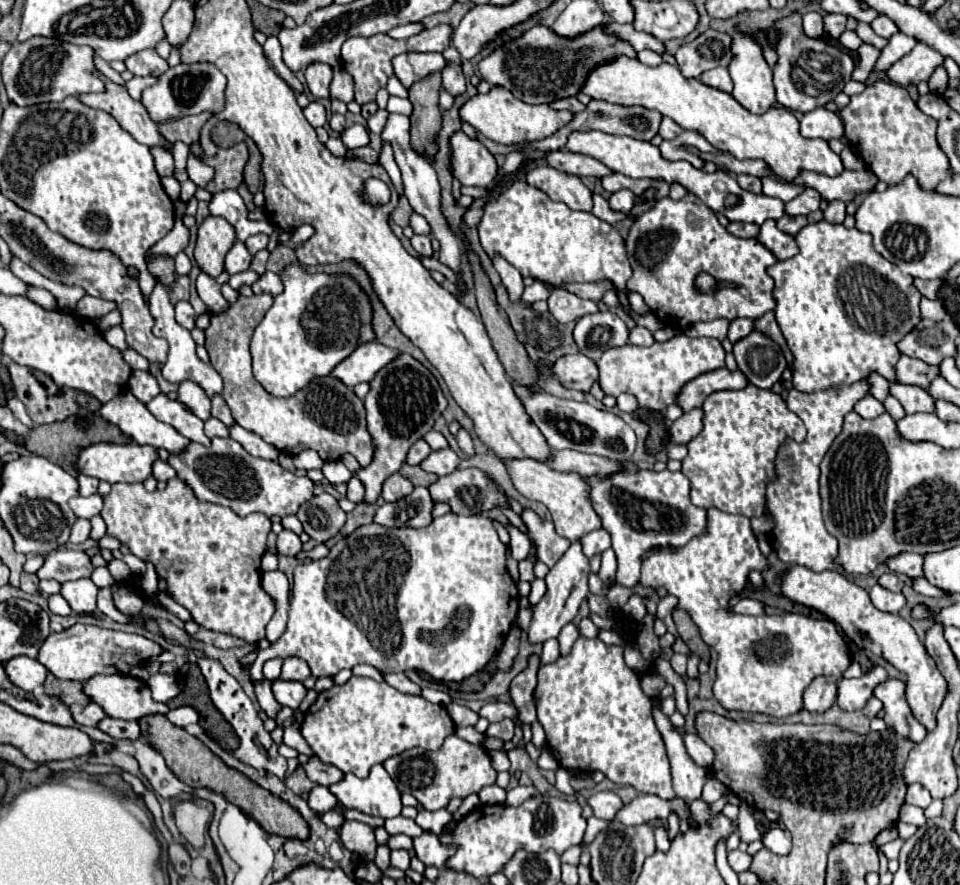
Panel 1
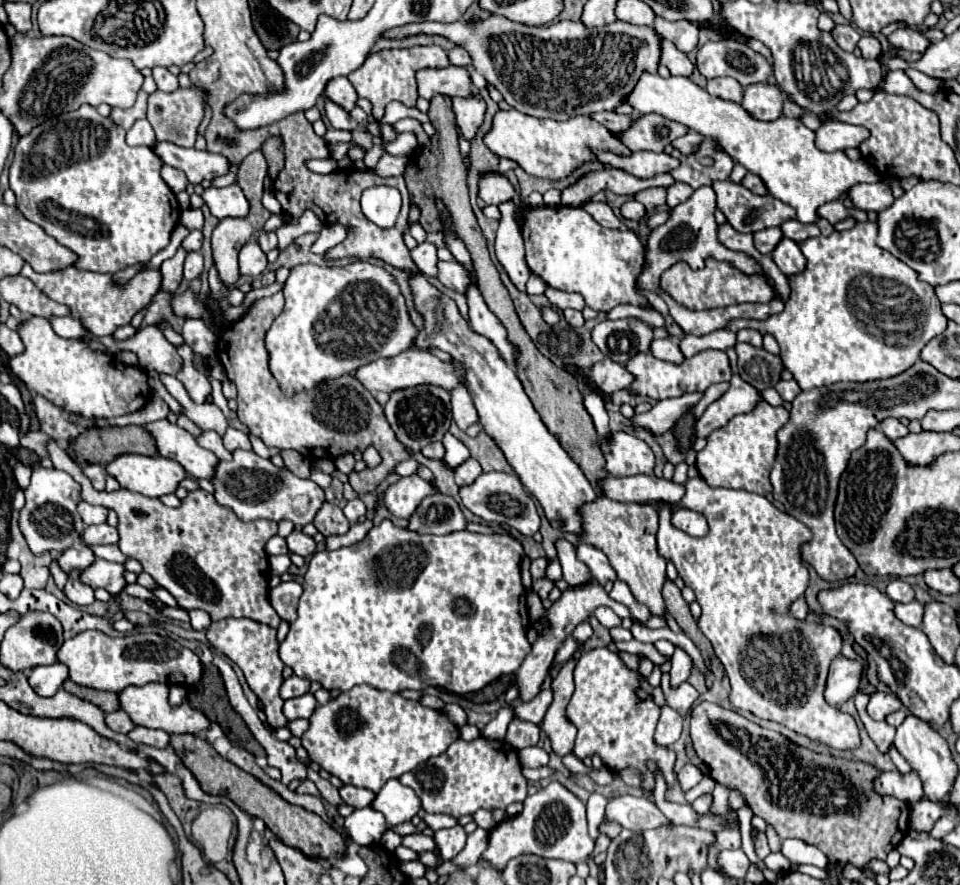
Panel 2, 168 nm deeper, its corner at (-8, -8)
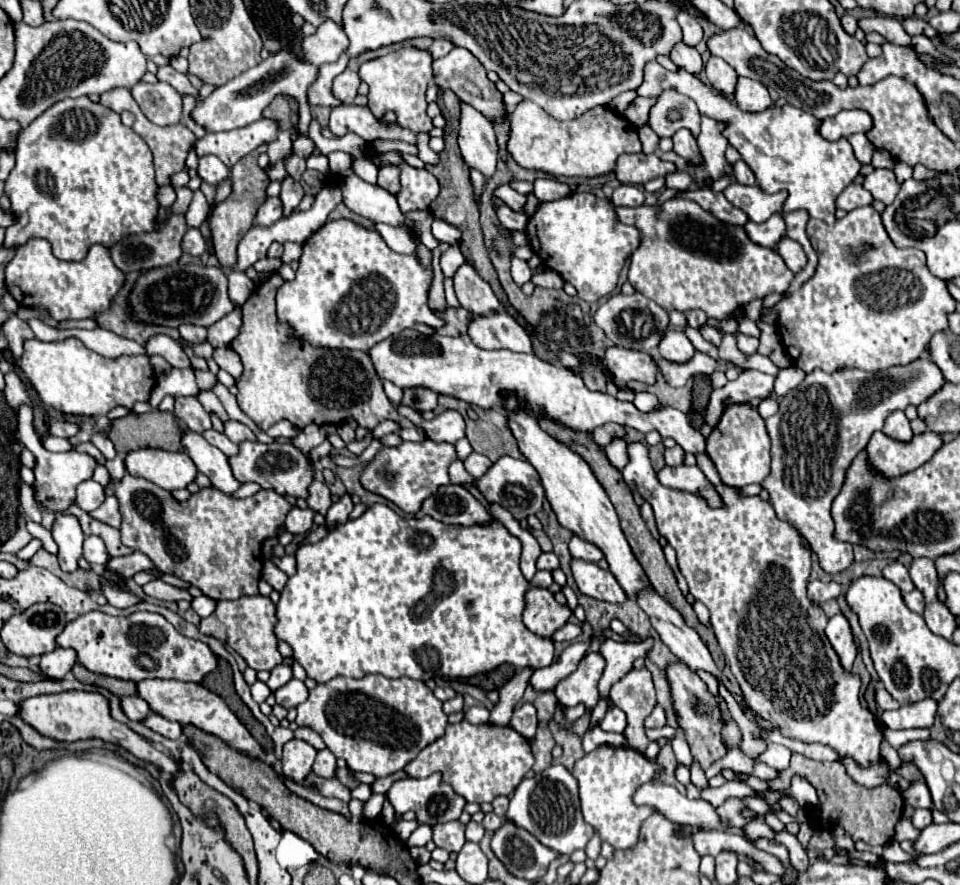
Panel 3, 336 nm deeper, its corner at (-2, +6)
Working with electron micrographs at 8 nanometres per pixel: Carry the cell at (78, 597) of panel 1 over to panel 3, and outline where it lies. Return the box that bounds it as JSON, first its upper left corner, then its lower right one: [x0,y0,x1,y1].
[53,513,83,573]

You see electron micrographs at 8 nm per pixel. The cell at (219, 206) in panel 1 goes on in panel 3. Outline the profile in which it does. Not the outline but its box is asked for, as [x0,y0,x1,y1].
[197,157,231,187]

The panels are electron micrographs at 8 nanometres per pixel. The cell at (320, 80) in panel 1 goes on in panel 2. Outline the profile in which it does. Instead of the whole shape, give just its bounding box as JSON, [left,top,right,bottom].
[325,77,359,111]

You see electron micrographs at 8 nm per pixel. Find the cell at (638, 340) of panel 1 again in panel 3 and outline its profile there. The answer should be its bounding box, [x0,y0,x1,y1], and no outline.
[657,329,695,363]

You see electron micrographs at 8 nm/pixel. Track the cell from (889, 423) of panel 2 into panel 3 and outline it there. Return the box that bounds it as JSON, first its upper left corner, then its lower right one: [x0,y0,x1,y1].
[883,411,913,441]

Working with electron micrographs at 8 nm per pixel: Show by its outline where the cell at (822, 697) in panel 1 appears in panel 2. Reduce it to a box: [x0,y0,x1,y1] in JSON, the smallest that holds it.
[825,655,863,705]

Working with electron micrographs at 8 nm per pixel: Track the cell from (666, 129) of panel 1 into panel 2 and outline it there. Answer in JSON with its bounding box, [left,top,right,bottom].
[673,131,703,155]

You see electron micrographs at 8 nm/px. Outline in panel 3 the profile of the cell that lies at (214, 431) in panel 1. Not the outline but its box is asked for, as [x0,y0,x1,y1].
[225,421,257,443]

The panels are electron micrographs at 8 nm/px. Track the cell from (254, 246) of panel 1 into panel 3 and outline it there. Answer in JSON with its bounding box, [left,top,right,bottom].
[255,197,283,227]

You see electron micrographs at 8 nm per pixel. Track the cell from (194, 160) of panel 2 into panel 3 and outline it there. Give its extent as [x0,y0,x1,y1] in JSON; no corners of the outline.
[191,119,279,167]

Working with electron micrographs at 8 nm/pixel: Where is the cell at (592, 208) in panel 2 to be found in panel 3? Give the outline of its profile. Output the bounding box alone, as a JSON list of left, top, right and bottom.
[615,199,793,319]

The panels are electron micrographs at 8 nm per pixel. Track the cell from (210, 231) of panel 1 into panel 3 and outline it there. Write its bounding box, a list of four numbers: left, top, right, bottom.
[211,145,269,269]

